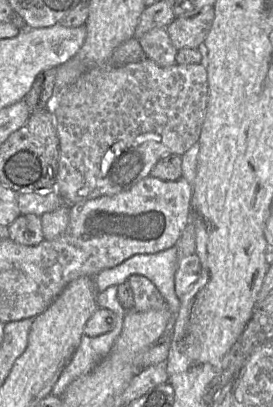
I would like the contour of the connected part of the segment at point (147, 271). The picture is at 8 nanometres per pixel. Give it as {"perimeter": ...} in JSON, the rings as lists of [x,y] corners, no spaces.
{"perimeter":[[[176,245],[153,254],[136,254],[121,264],[104,269],[94,277],[95,292],[127,282],[132,275],[148,278],[166,300],[168,309],[176,315],[180,300],[175,292],[174,275],[177,269],[178,256]]]}

